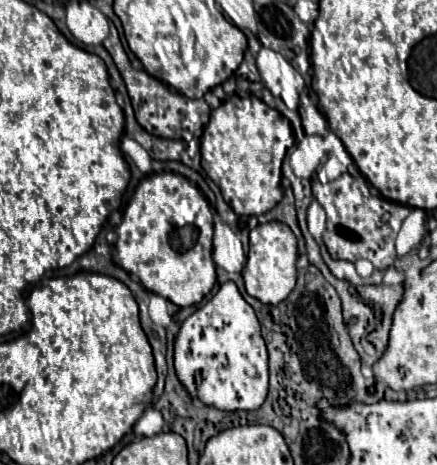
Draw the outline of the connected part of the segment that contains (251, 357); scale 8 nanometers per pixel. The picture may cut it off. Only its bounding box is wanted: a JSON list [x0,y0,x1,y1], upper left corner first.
[174,282,269,410]

